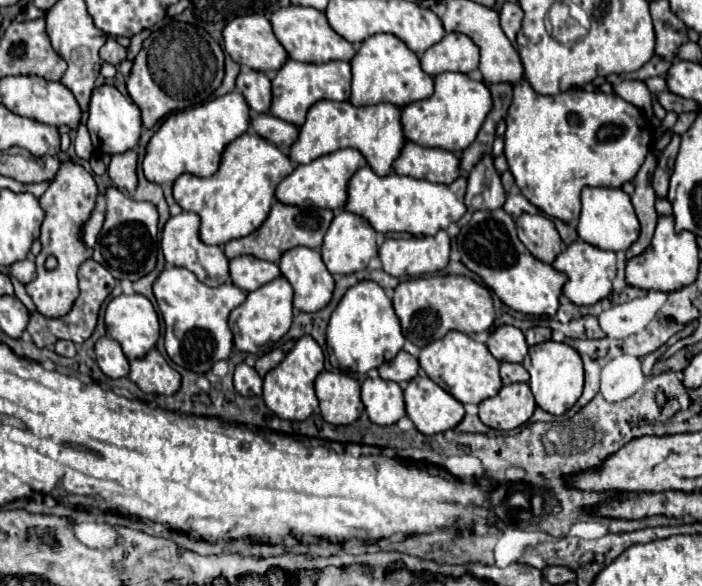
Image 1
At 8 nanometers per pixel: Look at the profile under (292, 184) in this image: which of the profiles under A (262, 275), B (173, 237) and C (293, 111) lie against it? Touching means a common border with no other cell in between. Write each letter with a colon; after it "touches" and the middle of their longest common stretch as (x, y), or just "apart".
A: apart
B: apart
C: apart

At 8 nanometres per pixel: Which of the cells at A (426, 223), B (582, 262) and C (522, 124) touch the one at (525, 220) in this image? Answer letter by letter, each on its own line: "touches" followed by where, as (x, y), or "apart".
A: apart
B: touches (558, 255)
C: touches (546, 215)

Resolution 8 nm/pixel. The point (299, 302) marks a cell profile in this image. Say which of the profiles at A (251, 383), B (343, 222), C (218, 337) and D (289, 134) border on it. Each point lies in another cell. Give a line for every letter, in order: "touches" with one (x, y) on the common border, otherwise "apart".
A: apart
B: touches (325, 264)
C: apart
D: apart

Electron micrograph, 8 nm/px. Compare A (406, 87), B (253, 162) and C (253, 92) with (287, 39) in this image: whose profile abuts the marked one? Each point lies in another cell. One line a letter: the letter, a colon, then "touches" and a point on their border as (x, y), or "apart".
A: touches (353, 55)
B: apart
C: apart

